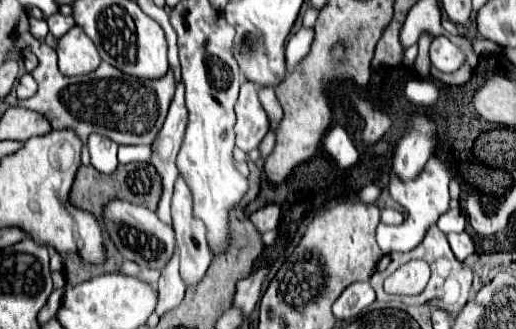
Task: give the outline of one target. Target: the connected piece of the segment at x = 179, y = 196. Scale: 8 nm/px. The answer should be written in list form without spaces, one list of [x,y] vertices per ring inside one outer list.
[[[178,177],[174,187],[172,221],[178,243],[180,273],[186,285],[196,285],[210,267],[212,255],[206,243],[206,227],[192,215],[192,191],[184,177]]]

